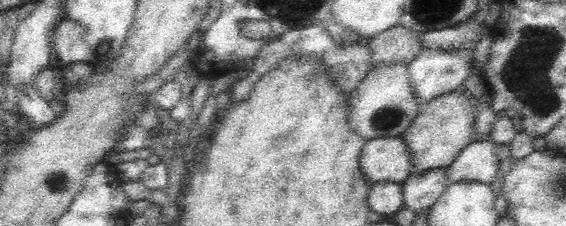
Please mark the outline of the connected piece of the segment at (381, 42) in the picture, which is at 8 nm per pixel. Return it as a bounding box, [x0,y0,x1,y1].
[367,25,424,67]

